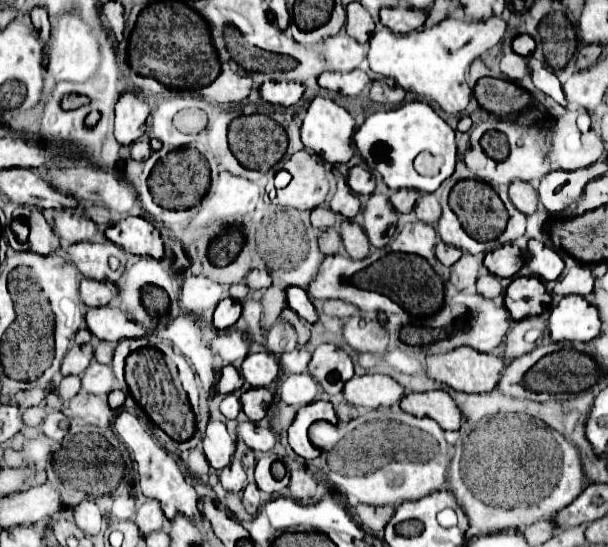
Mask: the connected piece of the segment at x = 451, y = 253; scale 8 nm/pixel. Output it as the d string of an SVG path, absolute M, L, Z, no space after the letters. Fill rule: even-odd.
M438 242L436 244L436 258L444 264L444 266L452 266L454 262L458 262L456 258L462 256L462 250L456 248L456 246L448 246L444 242Z

